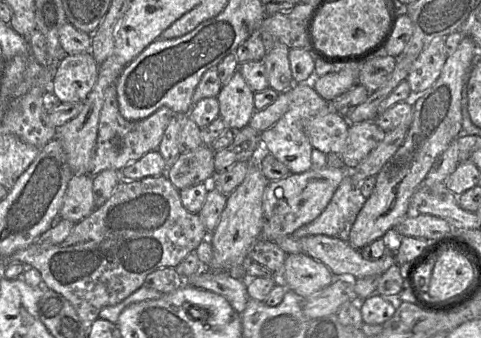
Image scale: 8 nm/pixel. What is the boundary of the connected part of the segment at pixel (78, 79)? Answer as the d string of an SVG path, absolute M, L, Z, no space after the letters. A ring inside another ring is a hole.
M91 52L66 55L53 79L53 93L62 103L84 102L93 90L99 66Z

